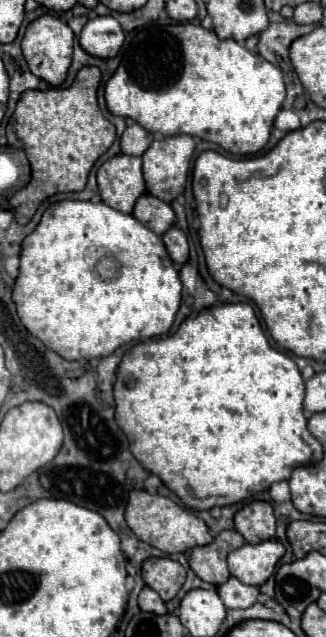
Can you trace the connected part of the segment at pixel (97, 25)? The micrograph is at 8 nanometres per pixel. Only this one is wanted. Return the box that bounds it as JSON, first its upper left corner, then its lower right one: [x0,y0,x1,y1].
[80,16,124,58]

